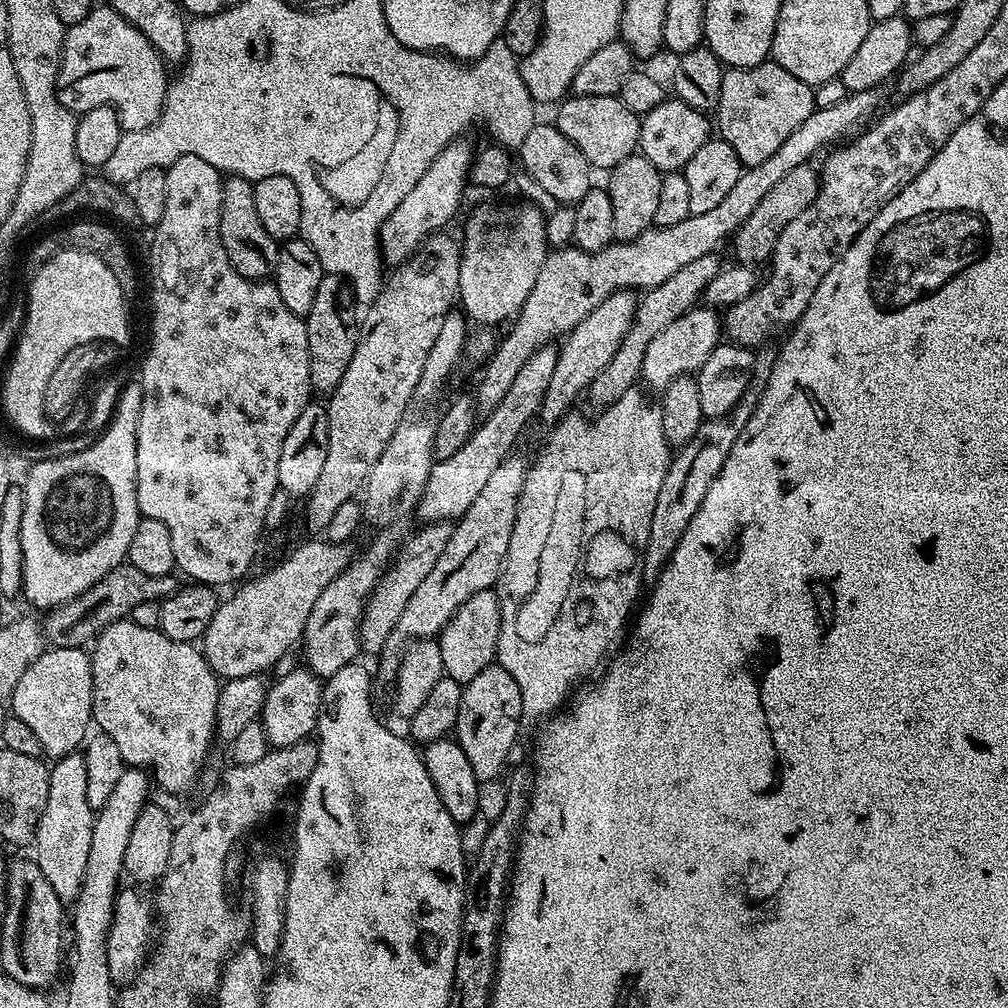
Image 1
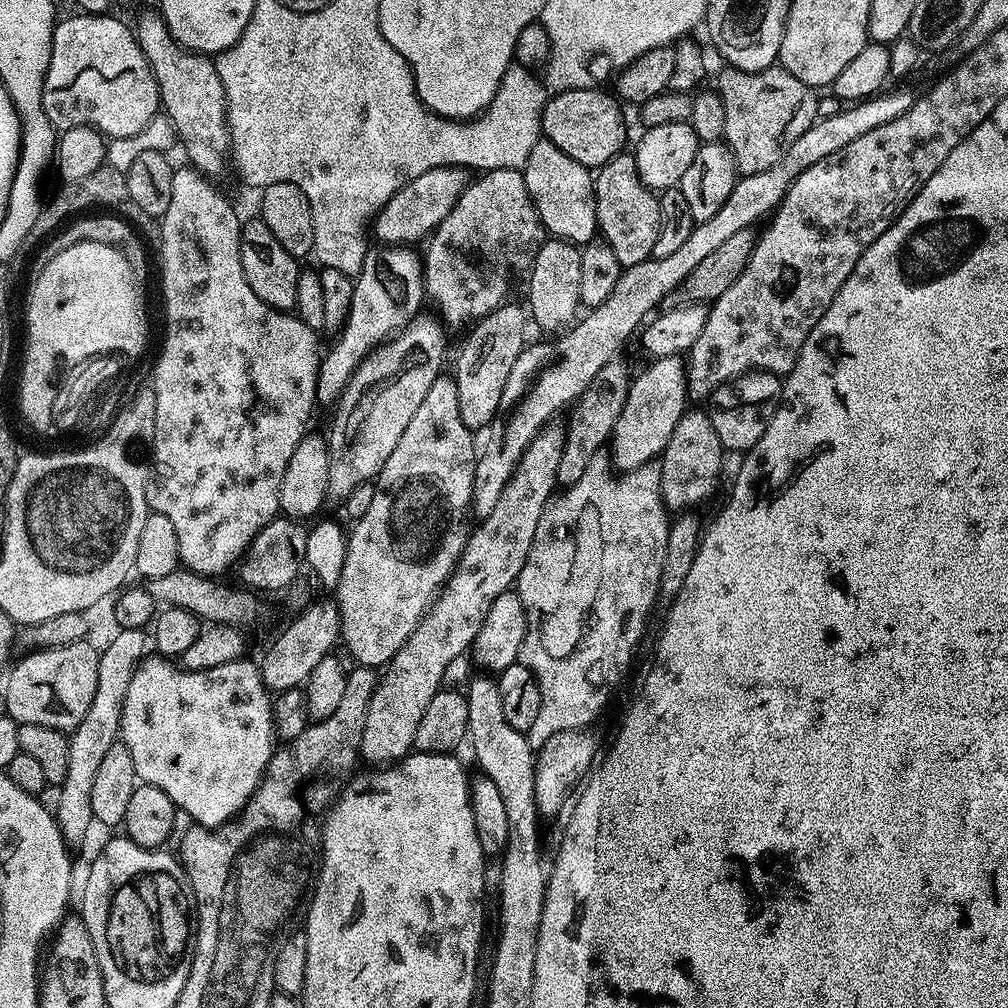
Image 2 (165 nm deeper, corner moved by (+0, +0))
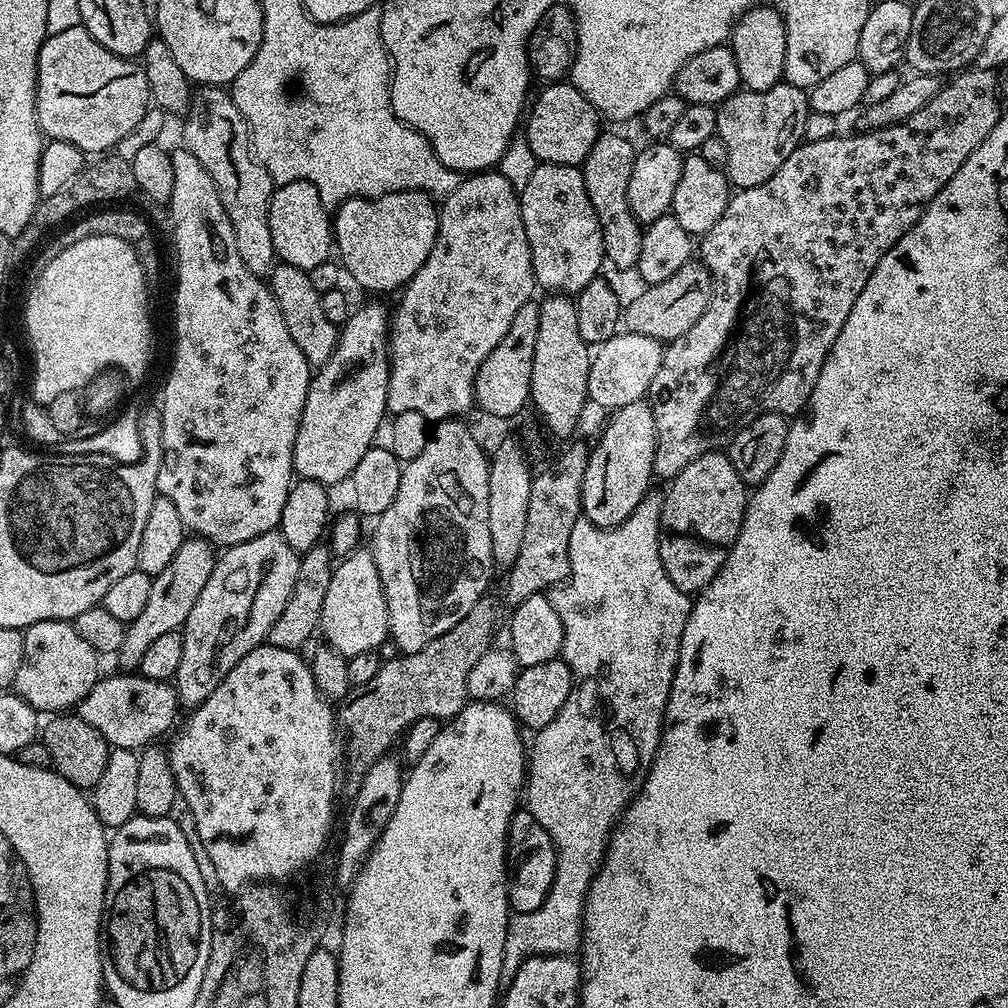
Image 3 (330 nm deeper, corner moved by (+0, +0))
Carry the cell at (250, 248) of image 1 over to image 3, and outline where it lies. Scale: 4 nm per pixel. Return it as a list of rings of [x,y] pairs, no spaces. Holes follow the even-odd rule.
[[[277,263],[270,273],[272,297],[278,302],[278,310],[282,310],[282,322],[286,322],[286,330],[290,330],[290,338],[298,350],[308,359],[309,365],[327,364],[336,349],[338,326],[326,318],[322,311],[320,292],[314,290],[309,273],[303,272],[298,266]]]

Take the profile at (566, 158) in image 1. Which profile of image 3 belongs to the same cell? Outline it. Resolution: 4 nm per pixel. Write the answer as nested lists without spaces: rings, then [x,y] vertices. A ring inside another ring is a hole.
[[[537,163],[530,182],[518,195],[537,285],[548,294],[581,292],[606,264],[602,230],[586,194],[583,171],[574,164]]]

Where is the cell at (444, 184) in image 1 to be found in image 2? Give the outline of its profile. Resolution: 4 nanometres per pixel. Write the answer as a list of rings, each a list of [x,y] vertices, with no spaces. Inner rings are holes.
[[[376,246],[364,257],[360,275],[352,285],[348,316],[336,338],[340,340],[333,342],[332,349],[329,352],[327,349],[320,362],[316,399],[321,405],[335,405],[369,353],[421,311],[420,303],[426,300],[424,266],[421,257],[415,256],[412,250],[408,246]]]

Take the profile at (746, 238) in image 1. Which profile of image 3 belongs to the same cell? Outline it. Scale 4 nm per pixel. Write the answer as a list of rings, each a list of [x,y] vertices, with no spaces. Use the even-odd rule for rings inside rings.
[[[693,258],[686,266],[682,266],[682,270],[670,274],[666,282],[647,285],[645,292],[623,309],[623,327],[634,334],[642,334],[661,342],[683,340],[690,326],[702,318],[711,293],[712,276],[708,273],[708,267]]]

